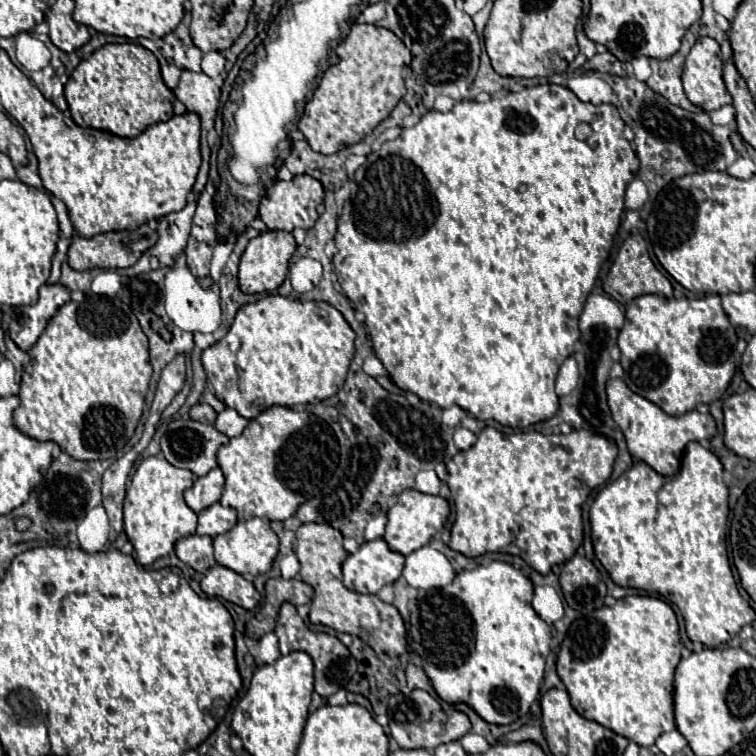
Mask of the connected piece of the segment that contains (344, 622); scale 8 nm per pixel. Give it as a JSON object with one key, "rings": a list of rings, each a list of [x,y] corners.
{"rings":[[[302,523],[296,531],[296,557],[300,561],[300,579],[314,589],[314,597],[310,603],[310,623],[320,623],[332,627],[334,631],[356,635],[366,641],[376,653],[386,653],[388,657],[398,657],[406,653],[406,629],[398,609],[380,601],[376,595],[364,597],[342,585],[342,561],[346,559],[346,555],[348,553],[342,547],[340,531],[332,529],[330,525]]]}

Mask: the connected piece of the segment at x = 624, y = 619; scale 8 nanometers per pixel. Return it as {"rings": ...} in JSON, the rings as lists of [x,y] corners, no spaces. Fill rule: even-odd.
{"rings":[[[632,595],[618,599],[612,607],[600,607],[590,617],[578,617],[568,627],[568,633],[558,653],[558,677],[566,685],[572,707],[586,719],[638,743],[650,747],[654,741],[674,729],[672,707],[672,677],[680,661],[678,621],[668,603],[650,595]]]}

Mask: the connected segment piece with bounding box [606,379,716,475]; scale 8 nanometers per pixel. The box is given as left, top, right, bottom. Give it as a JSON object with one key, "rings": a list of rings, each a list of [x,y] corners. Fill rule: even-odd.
{"rings":[[[608,379],[606,395],[608,395],[608,407],[612,413],[612,419],[622,429],[630,455],[648,463],[660,475],[674,475],[680,469],[686,443],[710,439],[716,433],[716,423],[710,417],[710,413],[688,411],[678,417],[666,415],[658,405],[630,391],[622,379]]]}

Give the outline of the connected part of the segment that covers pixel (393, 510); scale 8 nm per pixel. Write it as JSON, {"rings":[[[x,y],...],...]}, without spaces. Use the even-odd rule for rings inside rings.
{"rings":[[[406,489],[396,497],[396,503],[388,509],[388,523],[386,523],[386,533],[384,541],[388,547],[400,555],[410,555],[412,551],[424,547],[430,543],[432,535],[442,531],[446,519],[450,513],[450,505],[444,497],[440,495],[424,495],[414,489]]]}

